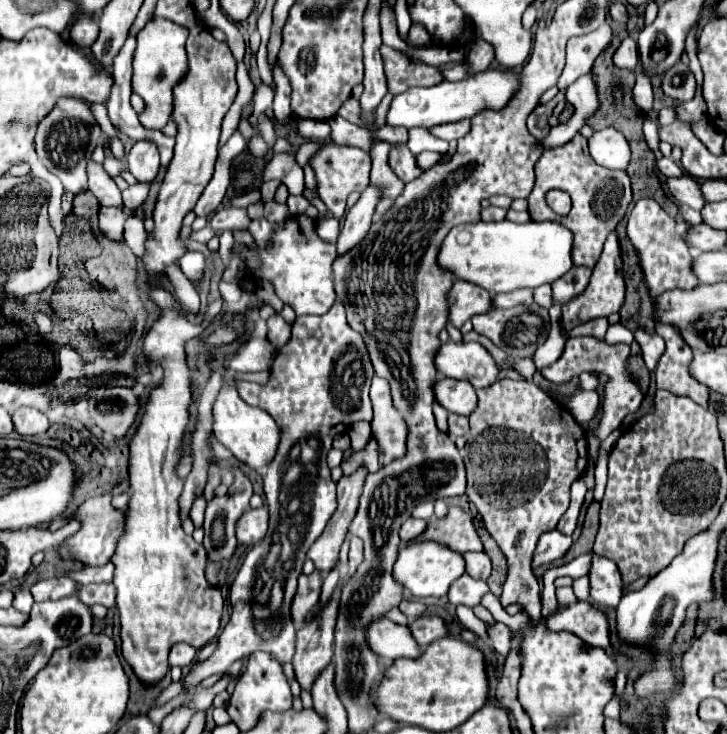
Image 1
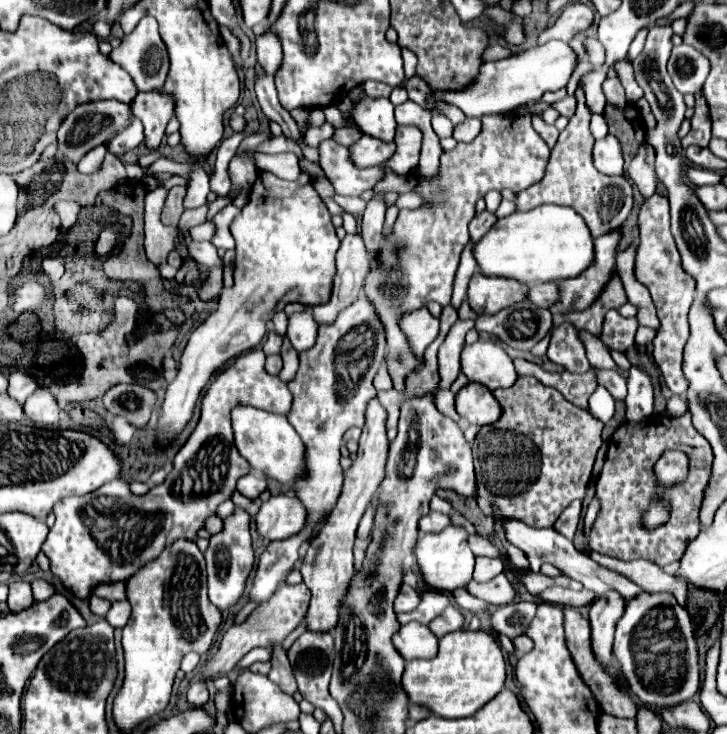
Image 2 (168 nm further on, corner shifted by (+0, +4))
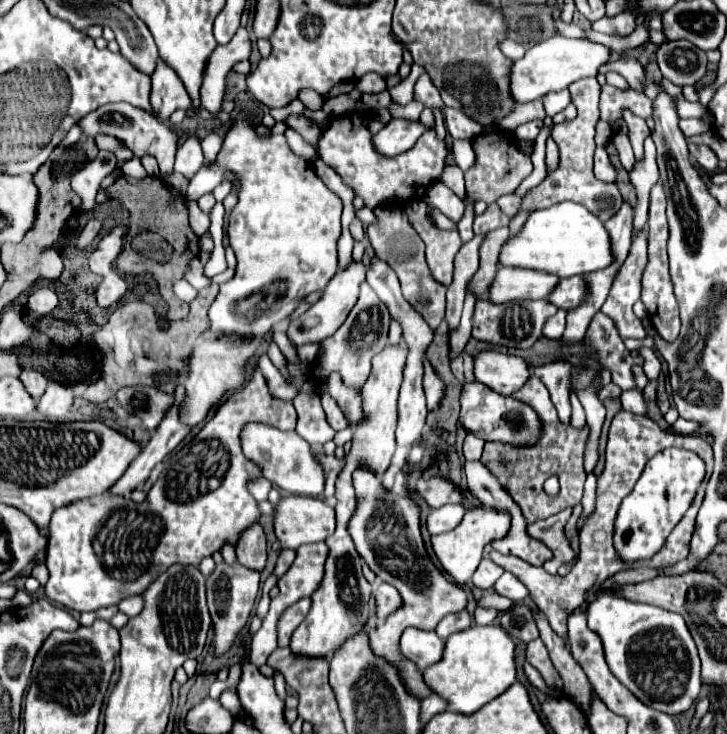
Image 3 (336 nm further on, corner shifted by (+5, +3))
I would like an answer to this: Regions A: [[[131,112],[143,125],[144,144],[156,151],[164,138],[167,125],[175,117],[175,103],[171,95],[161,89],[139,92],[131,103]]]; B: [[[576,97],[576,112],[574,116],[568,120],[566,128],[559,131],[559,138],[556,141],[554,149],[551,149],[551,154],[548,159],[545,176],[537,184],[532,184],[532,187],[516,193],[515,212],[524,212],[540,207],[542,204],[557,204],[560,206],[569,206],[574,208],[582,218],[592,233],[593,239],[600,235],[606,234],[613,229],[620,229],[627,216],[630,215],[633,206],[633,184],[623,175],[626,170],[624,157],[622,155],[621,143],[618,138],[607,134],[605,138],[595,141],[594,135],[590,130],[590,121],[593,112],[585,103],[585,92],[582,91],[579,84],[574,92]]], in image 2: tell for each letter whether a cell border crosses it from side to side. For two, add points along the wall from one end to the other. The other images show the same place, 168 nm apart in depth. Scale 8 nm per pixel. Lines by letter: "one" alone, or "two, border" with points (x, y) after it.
A: one
B: two, border (595, 141), (592, 146), (593, 165), (606, 175), (622, 175)

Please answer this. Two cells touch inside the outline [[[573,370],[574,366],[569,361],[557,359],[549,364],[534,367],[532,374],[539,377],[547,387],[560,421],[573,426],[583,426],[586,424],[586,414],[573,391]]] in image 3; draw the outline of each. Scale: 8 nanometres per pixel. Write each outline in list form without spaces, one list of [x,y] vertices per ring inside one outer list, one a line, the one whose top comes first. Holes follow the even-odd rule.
[[[557,359],[549,364],[534,367],[532,372],[547,387],[560,421],[566,424],[570,424],[572,412],[569,396],[574,389],[571,381],[573,370],[574,366],[569,361]]]
[[[574,391],[570,392],[569,396],[570,405],[571,405],[571,417],[570,424],[573,426],[583,426],[586,424],[586,414],[584,413],[583,406],[579,402],[576,393]]]

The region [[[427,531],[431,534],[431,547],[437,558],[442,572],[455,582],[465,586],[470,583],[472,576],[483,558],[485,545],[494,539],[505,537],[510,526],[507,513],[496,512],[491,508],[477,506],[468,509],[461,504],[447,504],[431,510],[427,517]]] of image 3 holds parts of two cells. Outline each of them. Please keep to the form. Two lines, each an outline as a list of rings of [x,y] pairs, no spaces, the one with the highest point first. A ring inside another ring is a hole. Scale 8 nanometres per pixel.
[[[447,504],[431,510],[427,517],[427,531],[433,535],[447,533],[459,525],[466,509],[461,504]]]
[[[477,506],[468,509],[455,529],[431,536],[431,547],[437,558],[442,572],[455,582],[456,585],[465,586],[470,583],[472,576],[483,558],[485,545],[491,544],[494,539],[505,537],[510,526],[507,513],[496,512],[491,508]]]

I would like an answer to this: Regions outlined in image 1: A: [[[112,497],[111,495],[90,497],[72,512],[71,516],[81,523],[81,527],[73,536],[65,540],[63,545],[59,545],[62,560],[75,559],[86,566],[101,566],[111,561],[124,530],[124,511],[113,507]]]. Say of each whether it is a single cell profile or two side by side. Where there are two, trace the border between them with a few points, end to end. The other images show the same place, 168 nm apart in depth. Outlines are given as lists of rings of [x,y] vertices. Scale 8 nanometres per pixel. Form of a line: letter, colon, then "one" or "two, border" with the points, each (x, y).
A: one

